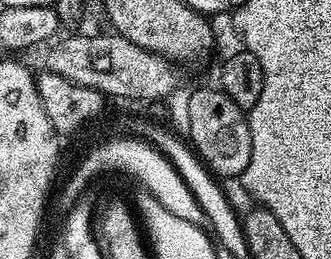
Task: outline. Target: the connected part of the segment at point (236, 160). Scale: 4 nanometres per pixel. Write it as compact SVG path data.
M218 86L196 88L189 94L186 140L205 167L217 178L223 178L223 176L239 178L246 170L246 166L250 166L252 143L250 142L250 126L245 109L240 108L238 102L234 102L234 98L230 98L230 94L226 94Z

